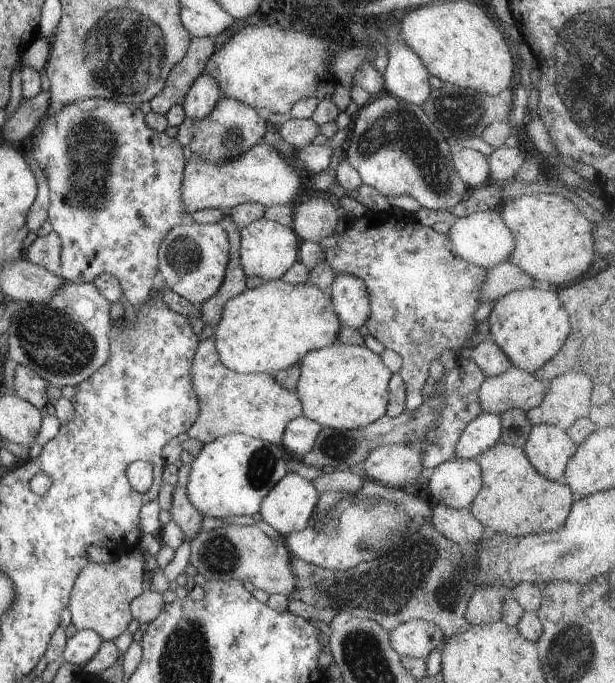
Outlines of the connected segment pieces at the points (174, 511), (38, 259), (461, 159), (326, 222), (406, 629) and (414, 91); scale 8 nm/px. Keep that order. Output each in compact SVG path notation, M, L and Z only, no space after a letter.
M176 485L173 490L172 506L168 510L171 513L171 520L182 529L186 541L190 542L201 531L203 516L188 500L185 486Z
M51 231L45 236L37 237L25 250L24 258L60 276L61 252L61 238L56 232Z
M464 147L453 153L453 163L470 190L491 182L488 157L480 151Z
M306 195L294 206L292 228L302 241L318 243L334 234L342 210L324 198Z
M412 619L398 625L390 636L391 647L400 656L417 659L426 659L446 638L439 626L422 619Z
M396 25L390 26L385 35L390 40L388 65L383 74L385 90L398 100L423 108L432 92L429 72L420 57L399 38Z

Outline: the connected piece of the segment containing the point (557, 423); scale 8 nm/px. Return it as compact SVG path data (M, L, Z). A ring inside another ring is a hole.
M569 372L547 386L542 402L527 412L531 426L550 425L566 430L590 414L592 381L588 375Z

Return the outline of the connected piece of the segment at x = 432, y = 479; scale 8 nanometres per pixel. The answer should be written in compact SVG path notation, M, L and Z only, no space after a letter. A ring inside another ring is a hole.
M450 459L427 473L432 500L453 509L466 509L482 488L476 460Z

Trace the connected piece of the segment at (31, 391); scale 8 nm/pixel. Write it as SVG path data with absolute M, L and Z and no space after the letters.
M17 364L13 383L16 396L33 404L38 410L46 409L46 406L50 404L47 393L49 382L27 366Z

